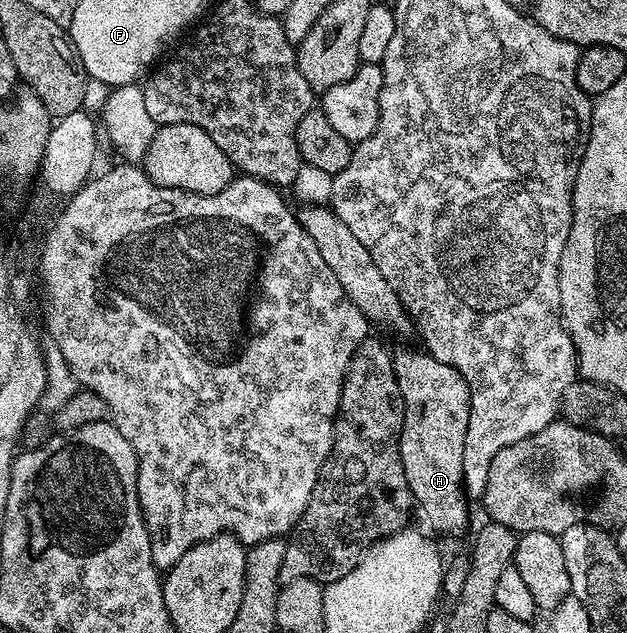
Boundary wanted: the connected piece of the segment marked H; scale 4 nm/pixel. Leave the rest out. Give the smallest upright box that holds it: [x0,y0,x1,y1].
[392,351,472,535]

